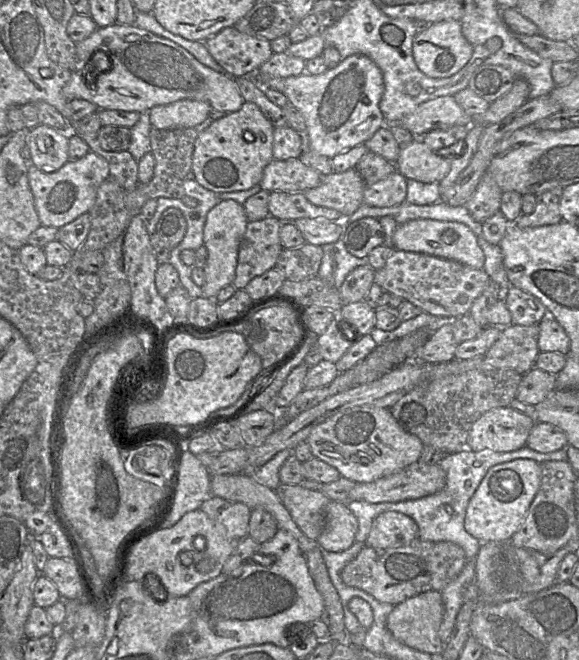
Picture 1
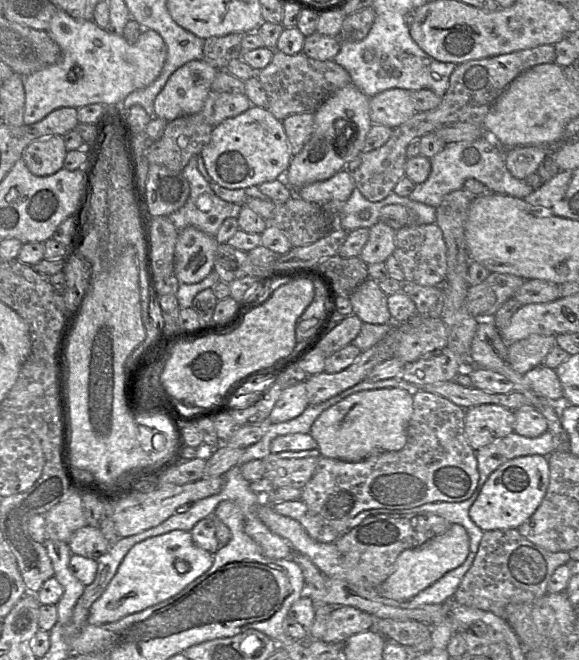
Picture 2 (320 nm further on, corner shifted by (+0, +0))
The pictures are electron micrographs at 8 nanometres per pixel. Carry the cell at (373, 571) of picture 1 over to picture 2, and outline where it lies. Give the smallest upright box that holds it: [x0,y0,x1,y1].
[322,606,375,644]

